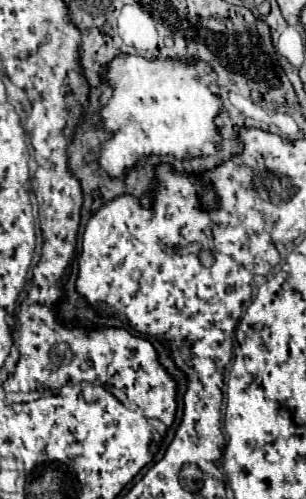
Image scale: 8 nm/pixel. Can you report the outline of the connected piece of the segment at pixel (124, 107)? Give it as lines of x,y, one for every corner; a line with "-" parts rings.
119,56
105,74
113,96
103,104
101,122
113,136
101,146
99,164
109,176
121,176
139,158
149,154
169,154
173,158
201,156
205,142
219,144
213,118
221,100
209,92
211,68
203,62
183,64
171,60
145,60
139,56

